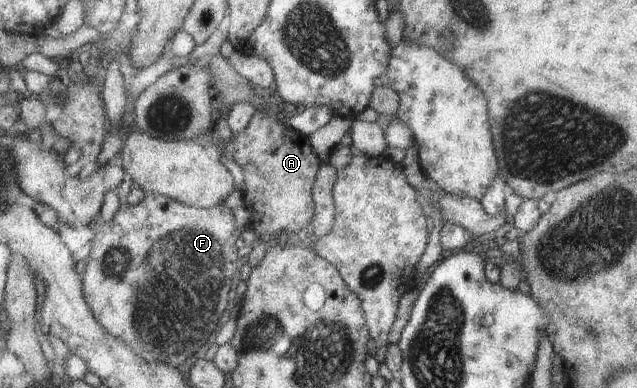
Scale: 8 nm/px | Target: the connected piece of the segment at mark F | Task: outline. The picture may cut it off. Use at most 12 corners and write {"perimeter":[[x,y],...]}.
{"perimeter":[[144,192],[82,274],[101,326],[180,366],[238,272],[233,210]]}

